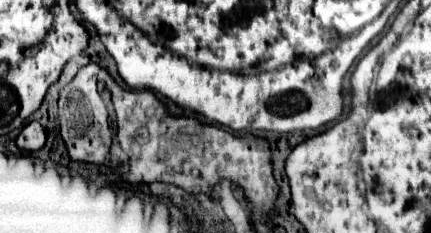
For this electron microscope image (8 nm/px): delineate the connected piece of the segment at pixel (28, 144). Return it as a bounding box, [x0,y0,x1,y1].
[16,122,46,152]

